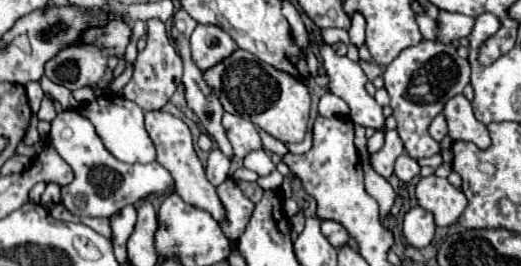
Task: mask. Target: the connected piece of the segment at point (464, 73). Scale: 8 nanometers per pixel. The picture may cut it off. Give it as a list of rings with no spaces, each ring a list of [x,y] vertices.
[[[421,40],[413,48],[405,48],[397,60],[393,60],[383,74],[385,90],[391,98],[391,110],[397,120],[397,132],[405,144],[405,152],[411,158],[431,157],[441,154],[441,144],[435,142],[427,128],[431,120],[441,114],[445,102],[463,92],[469,82],[469,62],[457,56],[453,46],[445,46],[431,40]]]

